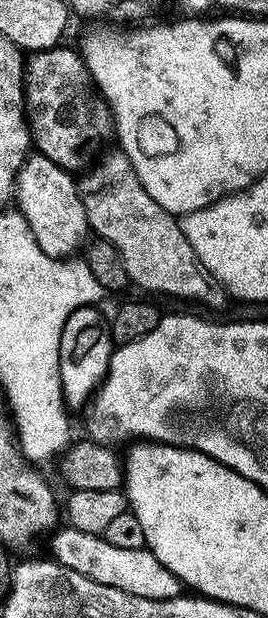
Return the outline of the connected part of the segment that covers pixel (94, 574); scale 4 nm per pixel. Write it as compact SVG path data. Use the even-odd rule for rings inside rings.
M70 528L61 530L54 535L56 538L53 542L53 550L55 552L53 558L54 561L59 562L65 568L69 568L97 584L105 584L109 588L117 588L121 592L131 594L134 598L148 598L154 602L168 602L170 598L180 597L184 593L185 587L183 583L179 581L177 576L173 576L173 572L169 572L169 568L165 568L165 564L161 564L161 560L157 560L157 556L153 556L150 550L128 552L122 548L113 548L111 544L98 534L86 534L80 530Z

